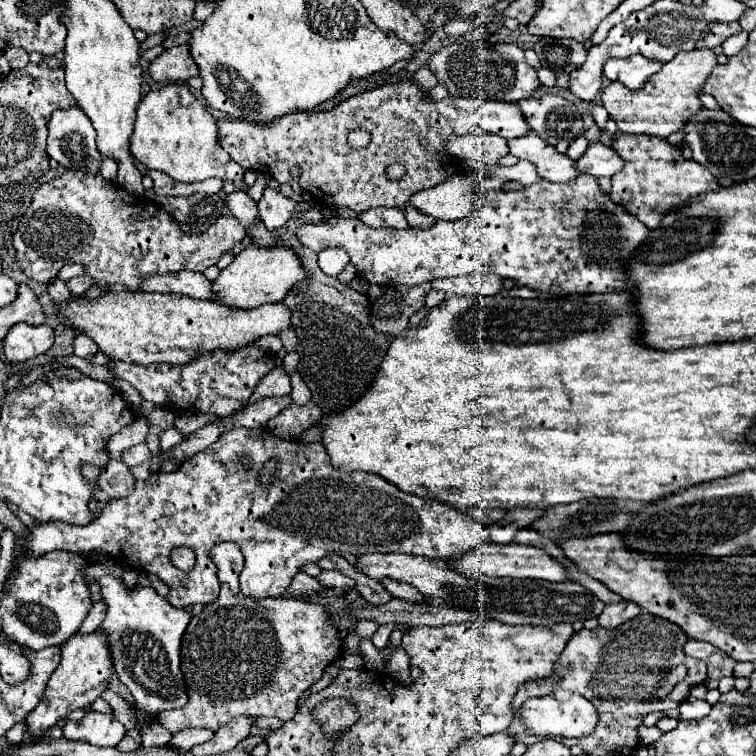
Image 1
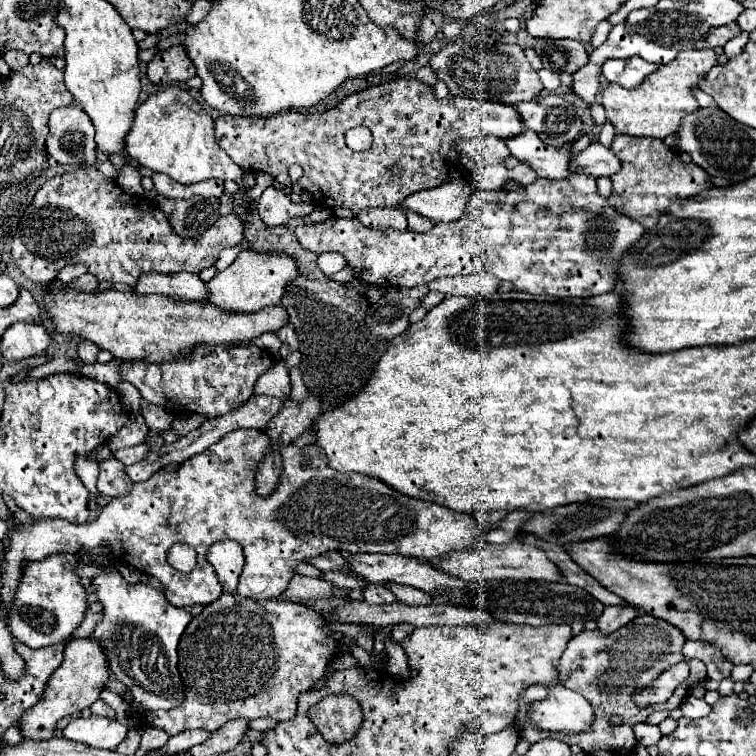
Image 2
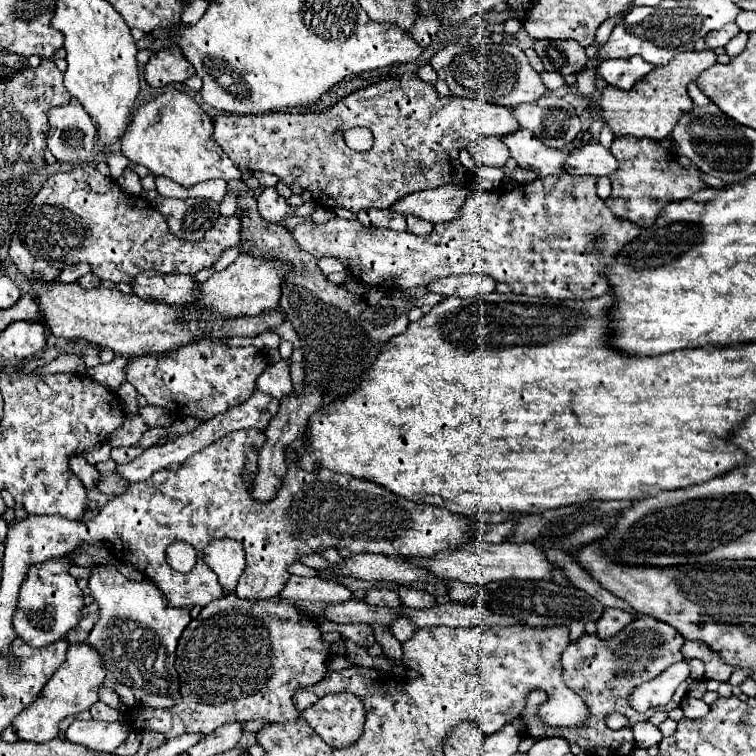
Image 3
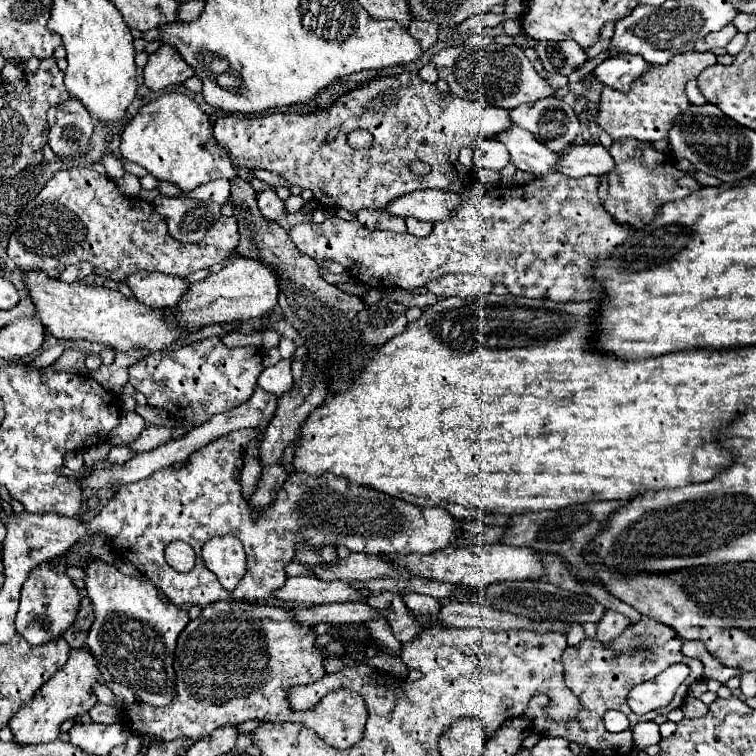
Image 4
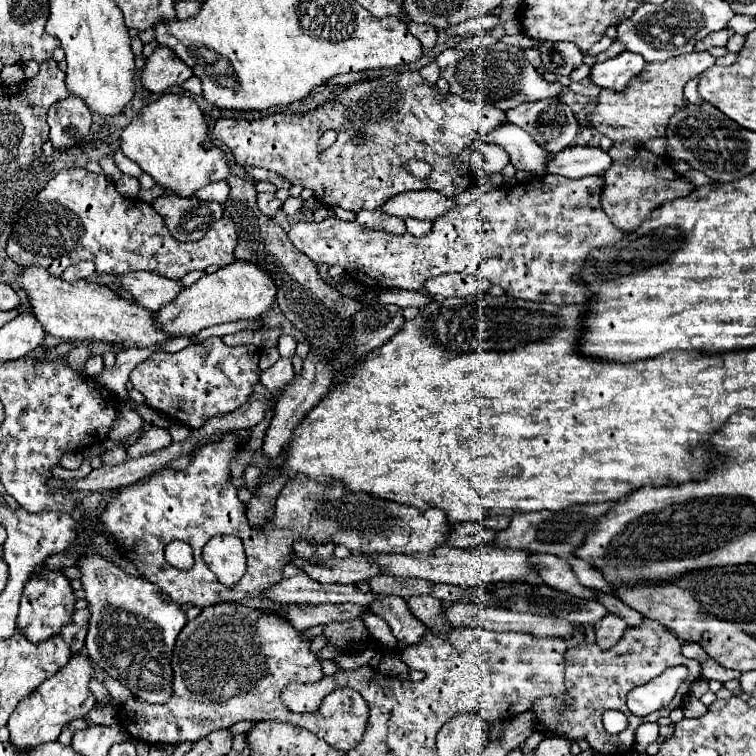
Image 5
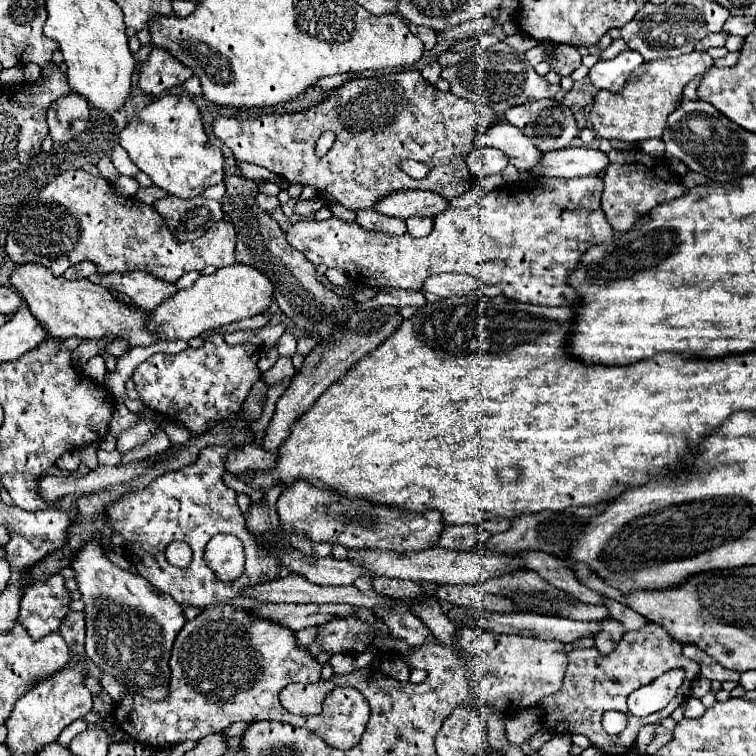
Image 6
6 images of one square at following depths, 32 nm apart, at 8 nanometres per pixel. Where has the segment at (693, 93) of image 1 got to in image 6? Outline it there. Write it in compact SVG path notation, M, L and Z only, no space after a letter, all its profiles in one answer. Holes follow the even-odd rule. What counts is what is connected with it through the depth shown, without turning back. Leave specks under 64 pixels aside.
M690 52L680 58L644 62L640 72L632 72L622 92L614 94L608 90L600 90L596 94L596 100L590 112L592 128L602 138L622 140L622 142L642 142L648 138L660 138L668 116L680 106L682 88L692 78L706 72L712 64L714 64L714 58L708 52Z

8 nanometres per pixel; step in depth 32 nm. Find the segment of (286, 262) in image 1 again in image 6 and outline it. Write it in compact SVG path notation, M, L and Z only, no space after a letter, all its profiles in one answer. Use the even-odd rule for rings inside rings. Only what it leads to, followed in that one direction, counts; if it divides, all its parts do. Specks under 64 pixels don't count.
M236 262L232 266L216 270L210 276L200 276L194 286L180 290L176 296L172 296L172 300L160 304L160 308L156 308L150 314L150 320L154 332L160 338L190 340L200 336L208 328L258 316L270 308L272 300L274 300L274 286L268 280L268 276L264 276L254 266Z

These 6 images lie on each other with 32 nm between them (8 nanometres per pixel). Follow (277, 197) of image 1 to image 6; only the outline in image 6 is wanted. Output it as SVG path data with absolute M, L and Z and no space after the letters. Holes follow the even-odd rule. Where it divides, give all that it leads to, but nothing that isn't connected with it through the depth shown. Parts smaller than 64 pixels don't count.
M258 194L258 206L260 206L264 212L272 214L272 212L280 206L280 202L278 202L276 196L270 196L270 194Z

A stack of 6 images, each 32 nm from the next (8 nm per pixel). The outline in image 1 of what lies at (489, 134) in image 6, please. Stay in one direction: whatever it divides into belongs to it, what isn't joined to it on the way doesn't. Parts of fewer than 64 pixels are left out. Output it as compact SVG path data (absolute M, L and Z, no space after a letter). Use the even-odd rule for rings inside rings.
M530 132L528 136L510 140L508 146L510 146L512 156L516 156L520 160L534 162L544 180L570 182L576 176L580 176L580 170L576 168L576 162L570 160L566 154L558 152L544 138L536 136L536 132Z

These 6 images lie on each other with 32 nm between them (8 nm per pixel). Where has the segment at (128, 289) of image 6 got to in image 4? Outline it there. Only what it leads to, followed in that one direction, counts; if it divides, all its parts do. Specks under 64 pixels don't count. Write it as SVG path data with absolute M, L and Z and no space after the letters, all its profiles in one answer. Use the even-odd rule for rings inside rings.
M136 272L126 284L140 302L154 308L176 306L192 286L184 276L166 276L162 272Z

